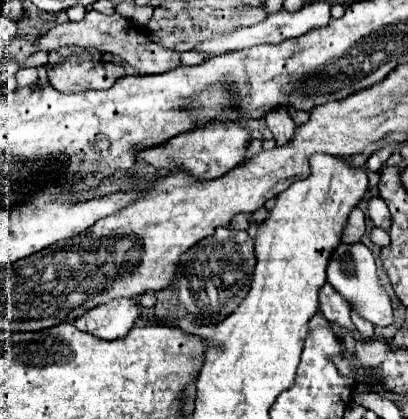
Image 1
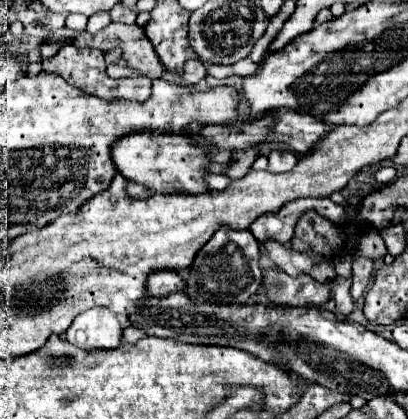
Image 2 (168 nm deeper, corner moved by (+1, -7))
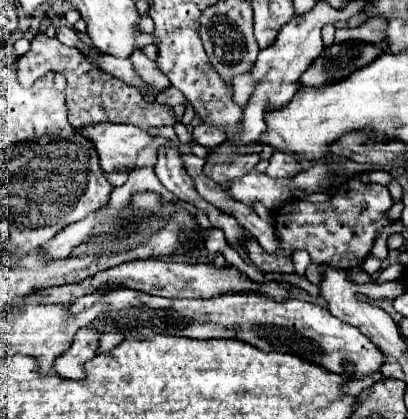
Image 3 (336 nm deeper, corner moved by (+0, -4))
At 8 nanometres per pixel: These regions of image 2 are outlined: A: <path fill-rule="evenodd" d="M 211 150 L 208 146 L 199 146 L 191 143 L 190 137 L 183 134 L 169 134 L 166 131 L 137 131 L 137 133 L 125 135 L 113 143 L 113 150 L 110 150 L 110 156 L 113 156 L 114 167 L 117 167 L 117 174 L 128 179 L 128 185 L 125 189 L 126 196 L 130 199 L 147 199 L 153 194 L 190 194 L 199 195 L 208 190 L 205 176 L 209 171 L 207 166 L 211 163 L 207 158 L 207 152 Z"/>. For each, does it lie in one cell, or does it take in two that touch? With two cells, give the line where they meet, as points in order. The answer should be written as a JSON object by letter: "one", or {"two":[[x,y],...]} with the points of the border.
{"A":{"two":[[129,182],[134,181],[144,184],[153,193]]}}

